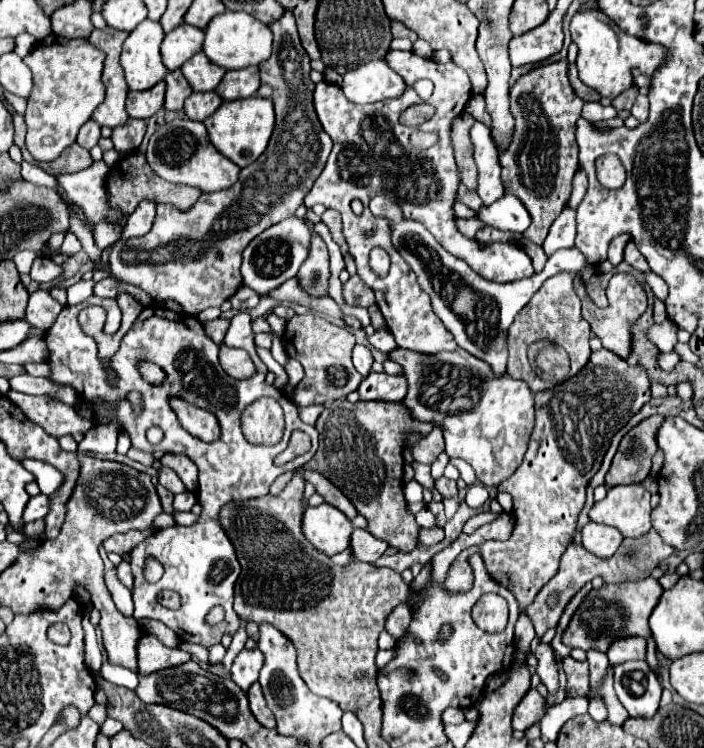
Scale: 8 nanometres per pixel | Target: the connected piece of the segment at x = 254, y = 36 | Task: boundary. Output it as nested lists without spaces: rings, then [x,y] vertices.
[[[227,10],[209,22],[205,30],[203,52],[217,66],[223,66],[225,70],[237,70],[237,68],[255,66],[267,60],[271,56],[271,42],[273,42],[273,34],[267,24],[263,24],[261,20],[253,18],[247,12],[229,12]]]

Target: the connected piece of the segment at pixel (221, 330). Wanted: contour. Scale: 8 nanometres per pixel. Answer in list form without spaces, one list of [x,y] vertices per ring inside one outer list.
[[[217,318],[217,320],[213,320],[213,322],[205,322],[203,328],[205,328],[205,334],[207,334],[213,342],[223,344],[223,336],[225,336],[225,332],[227,332],[227,328],[229,328],[229,320],[227,320],[227,318]]]

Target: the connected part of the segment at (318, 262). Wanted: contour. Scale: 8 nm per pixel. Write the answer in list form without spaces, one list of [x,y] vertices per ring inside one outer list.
[[[317,234],[311,238],[309,258],[299,268],[297,280],[309,296],[329,296],[329,254],[325,242]]]

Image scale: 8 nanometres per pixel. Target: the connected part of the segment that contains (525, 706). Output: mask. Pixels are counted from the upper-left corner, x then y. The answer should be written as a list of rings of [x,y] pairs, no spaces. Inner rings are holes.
[[[531,688],[513,712],[513,730],[527,730],[531,724],[535,724],[543,716],[543,704],[545,698]]]

